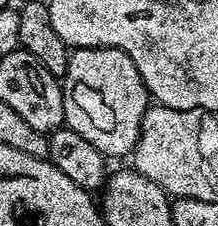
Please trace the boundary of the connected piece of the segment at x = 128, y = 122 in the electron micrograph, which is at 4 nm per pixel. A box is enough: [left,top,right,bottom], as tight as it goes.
[61,48,149,159]

